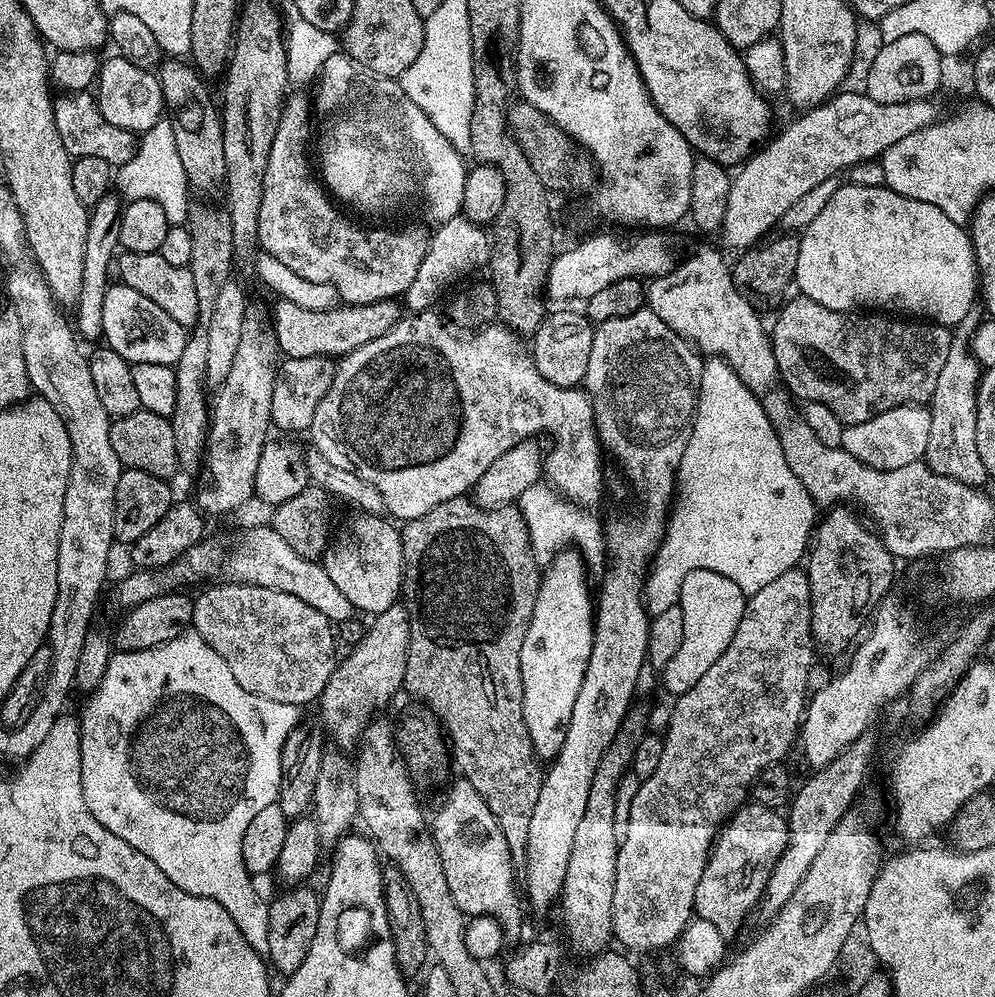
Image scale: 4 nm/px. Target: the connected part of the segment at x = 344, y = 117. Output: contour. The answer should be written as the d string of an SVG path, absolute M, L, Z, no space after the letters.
M338 50L330 58L326 58L324 67L318 73L319 80L320 85L316 88L316 100L314 96L314 108L315 111L316 108L320 111L320 132L324 135L324 164L328 167L326 184L333 197L339 200L340 196L339 203L341 205L349 204L350 207L356 207L358 211L365 212L368 216L380 216L383 212L390 211L395 204L402 203L404 199L410 199L411 192L413 192L416 196L424 196L424 204L436 222L452 220L455 216L461 215L460 195L468 173L468 168L460 165L462 153L454 150L450 146L450 142L446 142L442 138L442 134L438 134L438 126L434 126L434 122L430 122L430 118L426 118L426 114L422 114L422 110L418 110L418 106L414 106L414 102L410 102L410 98L406 98L406 94L400 91L399 83L393 77L375 76L366 66L362 66L362 62L350 58L347 52Z

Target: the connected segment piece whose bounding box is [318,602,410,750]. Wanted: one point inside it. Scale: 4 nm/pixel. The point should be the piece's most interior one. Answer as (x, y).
(365, 681)

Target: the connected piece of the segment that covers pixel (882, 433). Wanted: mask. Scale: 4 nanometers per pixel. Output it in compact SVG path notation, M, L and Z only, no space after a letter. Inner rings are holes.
M903 404L886 410L866 422L847 425L840 447L846 449L858 462L874 466L878 470L898 470L898 466L910 466L910 462L924 460L927 443L930 442L932 413L923 404Z

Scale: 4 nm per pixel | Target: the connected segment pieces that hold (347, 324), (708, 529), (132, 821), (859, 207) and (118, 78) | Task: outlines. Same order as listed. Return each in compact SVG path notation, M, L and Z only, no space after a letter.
M277 299L275 303L276 308L274 304L271 309L272 325L280 352L289 360L311 356L349 356L351 352L358 350L358 346L366 346L366 342L382 338L382 334L386 334L402 319L401 305L395 299L369 304L348 304L337 306L334 310L302 310L302 306L294 306L294 302L282 299Z
M709 359L702 370L700 397L696 403L696 421L692 423L690 442L686 442L686 450L682 454L682 462L676 470L676 479L678 481L678 495L674 500L675 511L671 513L670 519L667 521L666 535L650 565L650 571L647 573L644 582L644 602L648 606L649 613L655 614L662 610L670 610L679 605L682 582L685 581L686 574L690 574L690 570L709 568L710 570L714 570L714 574L722 574L726 578L730 578L730 582L744 584L742 588L744 591L745 588L748 588L749 582L754 578L752 568L795 569L805 559L815 526L818 522L818 512L816 516L818 505L811 494L809 494L809 491L806 490L804 484L798 480L794 474L794 470L790 470L780 436L776 433L776 428L772 425L770 418L766 414L761 397L753 392L745 384L744 379L722 359Z
M195 630L183 632L178 638L170 638L157 648L150 650L138 650L137 652L113 651L110 662L106 666L106 674L102 682L87 697L84 704L84 712L80 717L80 741L82 742L82 794L86 798L86 806L90 806L90 814L110 830L110 834L118 834L122 842L130 842L136 852L146 852L150 862L170 878L186 894L194 894L202 898L214 898L226 914L234 916L234 926L244 932L244 937L249 940L258 955L267 957L270 950L268 938L268 910L265 907L266 900L252 893L248 883L254 880L252 873L246 870L242 862L242 838L246 834L246 826L266 806L276 803L276 796L280 792L280 779L282 778L282 766L279 764L282 758L282 746L297 724L301 723L301 709L294 704L286 702L274 702L270 698L262 698L250 690L242 690L238 686L238 678L230 674L230 666L218 655L208 643L202 639Z
M844 182L834 194L834 198L830 198L830 202L826 202L822 214L818 214L818 218L814 218L814 222L810 222L810 226L803 229L800 236L794 284L795 287L800 287L797 288L799 295L818 302L818 306L826 306L826 310L838 310L839 312L879 310L884 314L903 314L908 318L923 318L933 324L959 326L962 318L966 318L966 314L970 314L974 310L975 304L972 303L976 300L976 280L978 284L976 252L972 248L972 237L965 225L946 218L946 214L942 214L942 210L938 210L938 206L930 206L930 202L918 202L918 198L906 198L886 186L864 186Z
M112 54L109 60L101 63L100 75L94 81L94 95L96 104L102 110L102 118L106 118L110 126L118 126L127 132L149 132L166 112L159 75L155 71L139 68L119 54Z

